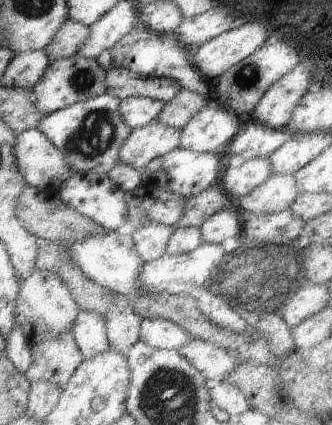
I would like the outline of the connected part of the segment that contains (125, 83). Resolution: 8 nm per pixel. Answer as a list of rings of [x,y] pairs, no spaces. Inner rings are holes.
[[[111,66],[106,74],[106,93],[120,101],[129,97],[147,97],[168,103],[181,87],[170,78],[149,78],[131,75],[126,68]]]

